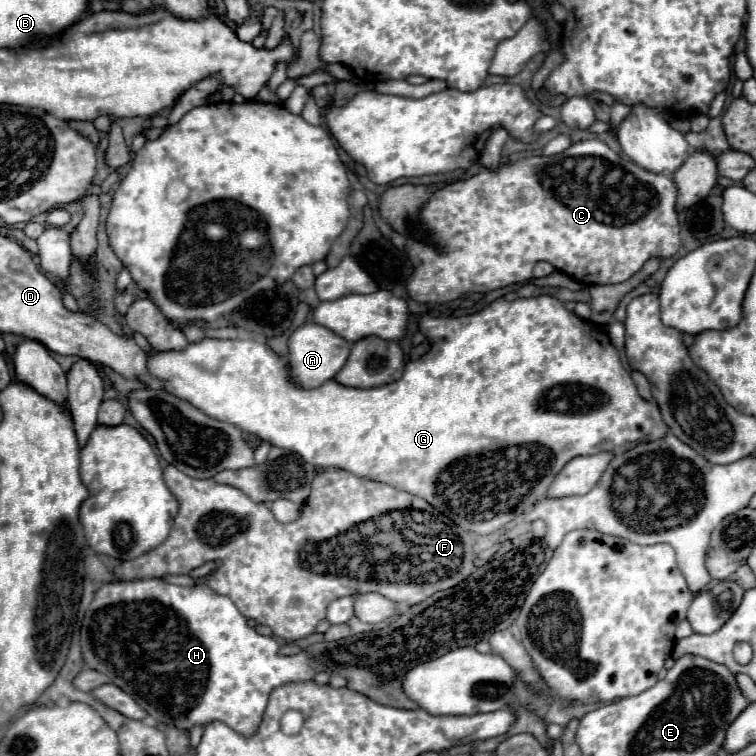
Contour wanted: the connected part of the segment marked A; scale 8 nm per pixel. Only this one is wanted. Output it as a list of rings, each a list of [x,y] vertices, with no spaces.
[[[318,323],[302,325],[300,329],[296,329],[292,333],[292,337],[288,341],[288,349],[290,349],[288,365],[290,365],[290,371],[292,371],[292,379],[304,389],[320,387],[328,379],[336,377],[336,373],[344,367],[344,363],[350,355],[350,347],[352,345],[346,339],[342,339],[340,335],[336,335],[328,327],[322,327]]]

